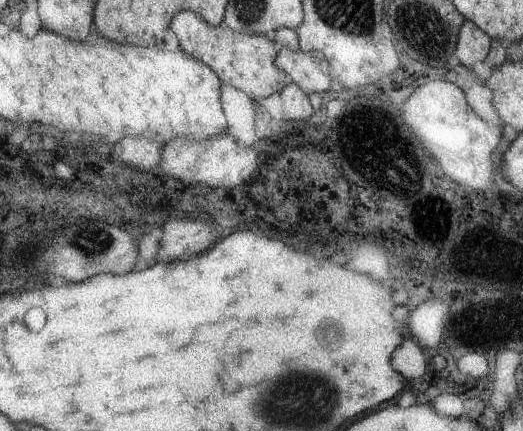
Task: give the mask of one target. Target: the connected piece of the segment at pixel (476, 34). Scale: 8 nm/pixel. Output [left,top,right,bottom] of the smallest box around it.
[454,20,491,68]

